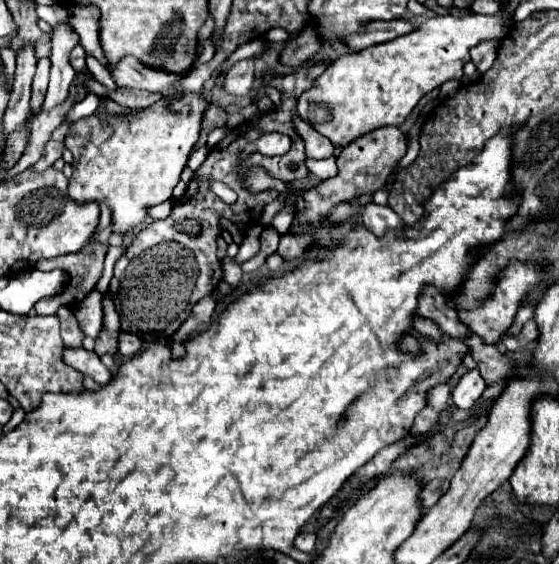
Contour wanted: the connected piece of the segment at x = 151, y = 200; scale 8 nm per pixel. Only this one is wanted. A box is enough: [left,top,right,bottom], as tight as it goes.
[64,91,208,235]

